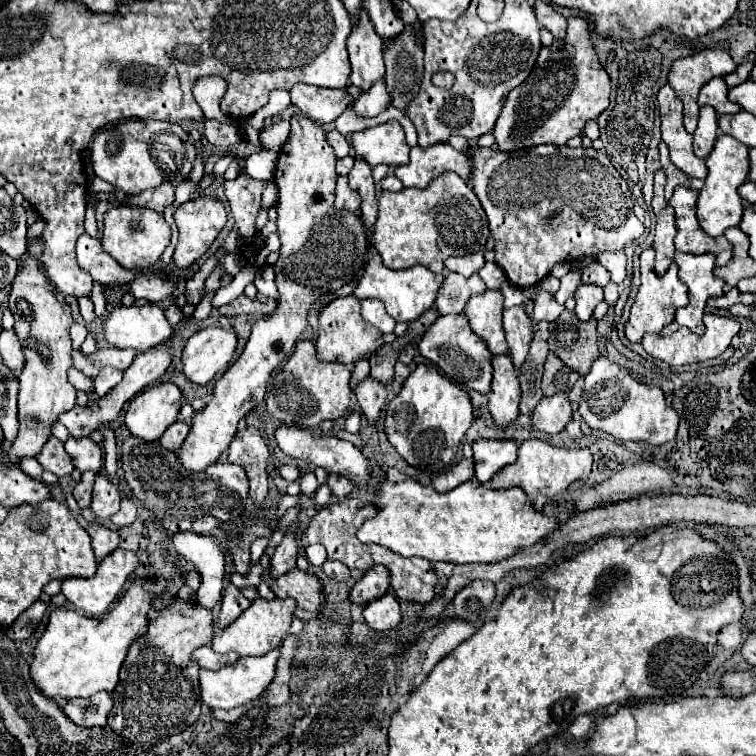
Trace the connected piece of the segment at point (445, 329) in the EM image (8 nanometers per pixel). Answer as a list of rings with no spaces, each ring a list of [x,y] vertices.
[[[443,315],[439,317],[423,335],[419,341],[419,353],[433,361],[441,373],[455,385],[465,385],[469,389],[475,389],[479,393],[491,391],[491,379],[493,379],[493,365],[491,365],[491,351],[487,345],[473,333],[473,329],[467,323],[465,315]]]

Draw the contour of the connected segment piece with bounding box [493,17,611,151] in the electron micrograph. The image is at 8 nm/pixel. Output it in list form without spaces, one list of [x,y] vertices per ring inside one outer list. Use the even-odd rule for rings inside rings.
[[[579,17],[567,19],[567,37],[553,41],[551,47],[543,47],[539,53],[539,59],[535,63],[535,69],[531,71],[531,77],[519,87],[515,87],[503,105],[503,111],[495,123],[495,143],[499,151],[517,151],[517,149],[529,149],[543,143],[553,145],[567,145],[567,141],[583,131],[585,121],[597,119],[599,113],[603,113],[609,105],[609,75],[597,61],[597,55],[589,41],[589,23]]]

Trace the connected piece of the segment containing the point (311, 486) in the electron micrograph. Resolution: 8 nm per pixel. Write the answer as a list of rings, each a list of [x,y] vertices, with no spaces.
[[[305,473],[303,477],[301,477],[301,481],[299,481],[299,485],[301,485],[301,493],[303,495],[311,495],[315,489],[317,489],[317,479],[315,479],[315,473]]]

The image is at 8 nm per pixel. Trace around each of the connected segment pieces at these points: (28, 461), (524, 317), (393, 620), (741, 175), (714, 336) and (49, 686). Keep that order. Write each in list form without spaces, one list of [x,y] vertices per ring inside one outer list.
[[[25,457],[21,460],[20,467],[25,473],[36,479],[40,479],[43,473],[43,467],[36,458]]]
[[[511,307],[503,311],[503,329],[507,335],[507,345],[513,365],[517,371],[521,371],[533,337],[533,323],[523,307]]]
[[[387,593],[381,599],[371,601],[371,605],[367,605],[363,609],[363,617],[365,617],[367,625],[375,631],[393,629],[401,621],[399,601],[391,593]]]
[[[721,135],[717,137],[713,151],[707,157],[707,169],[709,175],[705,179],[703,189],[699,191],[699,199],[697,199],[697,219],[701,229],[711,235],[711,237],[719,237],[723,235],[725,229],[729,227],[737,227],[741,221],[741,213],[743,213],[743,199],[737,193],[737,187],[743,185],[747,181],[747,173],[749,173],[749,149],[735,141],[733,137]]]
[[[705,315],[705,333],[703,335],[695,335],[689,329],[681,327],[679,323],[669,323],[665,325],[659,333],[649,333],[643,337],[641,345],[643,349],[655,357],[661,359],[669,365],[689,365],[689,363],[699,363],[699,361],[707,361],[713,357],[719,357],[731,343],[731,339],[739,333],[739,321],[735,317],[719,317],[719,315]]]
[[[135,579],[135,583],[131,585],[131,589],[127,589],[127,593],[123,595],[123,599],[115,605],[115,609],[111,609],[107,613],[107,617],[85,617],[77,611],[59,607],[55,611],[51,611],[49,615],[49,623],[35,647],[35,655],[33,655],[33,663],[31,663],[31,679],[37,685],[37,689],[47,697],[47,699],[55,699],[57,695],[61,699],[73,699],[73,697],[91,697],[99,691],[107,691],[113,693],[115,685],[117,685],[117,675],[121,669],[121,663],[125,659],[127,653],[127,645],[131,645],[131,641],[139,635],[143,635],[147,631],[147,613],[151,609],[151,601],[155,595],[161,595],[165,591],[167,583],[165,581],[143,581],[143,579]]]

